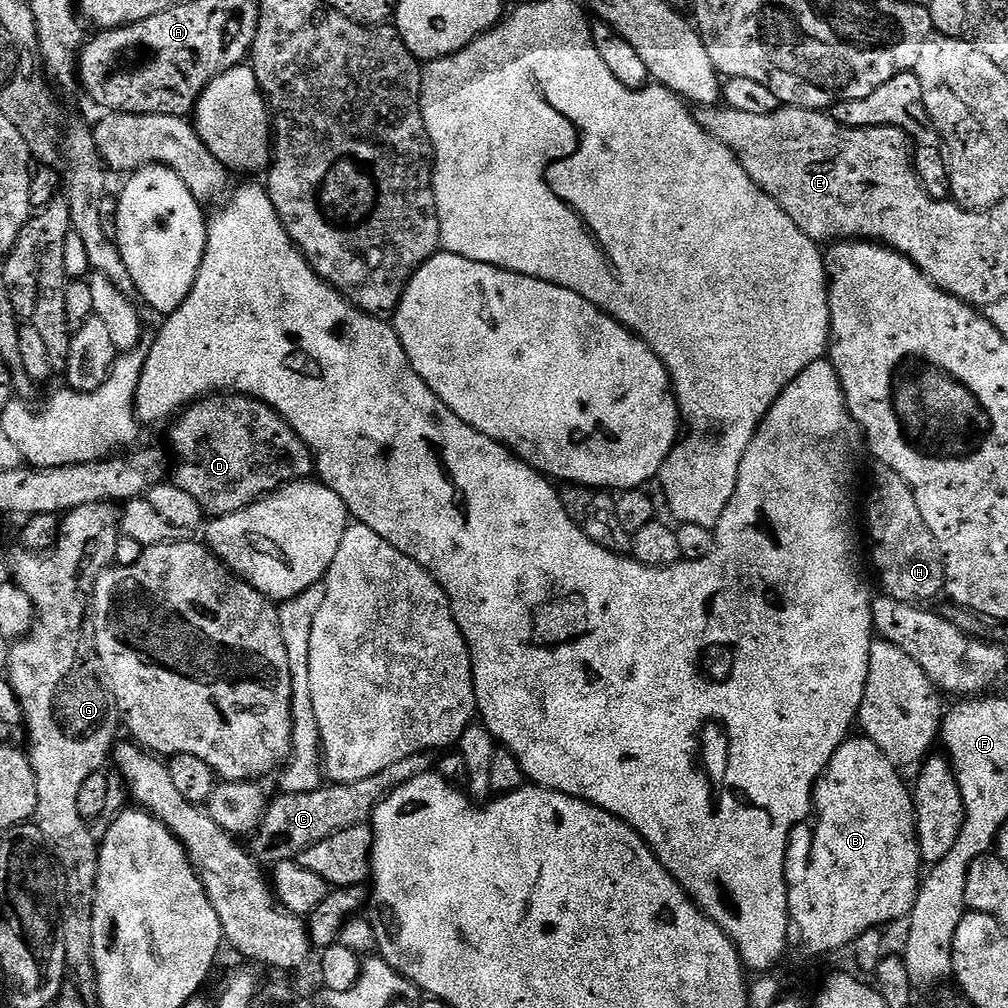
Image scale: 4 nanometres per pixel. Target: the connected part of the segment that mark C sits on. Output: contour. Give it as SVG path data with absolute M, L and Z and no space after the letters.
M431 751L410 754L410 758L402 758L394 762L391 766L386 766L386 770L378 770L370 778L362 778L359 782L350 782L349 784L325 783L318 790L307 792L306 794L294 794L293 792L284 792L280 797L273 799L265 810L264 816L260 819L260 824L255 832L251 833L250 851L254 859L260 861L264 866L275 866L281 864L284 860L295 860L307 850L311 844L322 842L335 832L346 830L350 826L359 824L368 824L372 819L372 813L383 802L384 799L395 789L400 788L406 782L421 776L424 772L431 772L434 768L434 756Z

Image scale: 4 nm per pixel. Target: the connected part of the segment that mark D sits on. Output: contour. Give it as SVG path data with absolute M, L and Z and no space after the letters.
M225 392L203 397L179 413L171 421L170 427L167 447L174 468L176 464L174 483L186 490L186 494L192 495L194 502L198 502L198 506L202 506L212 518L234 514L255 500L277 492L291 480L309 479L314 472L314 457L306 442L302 442L300 435L286 423L282 414L278 414L266 402L255 400L253 396Z

